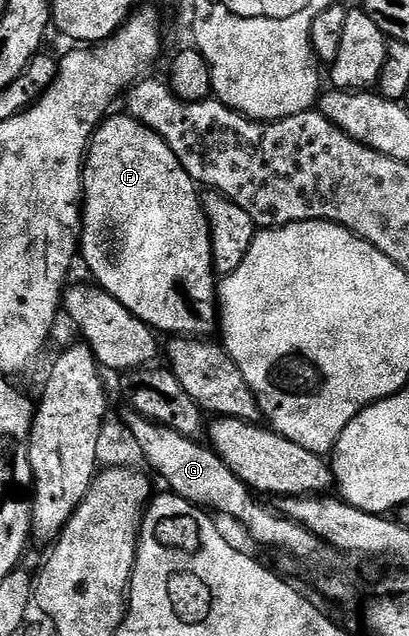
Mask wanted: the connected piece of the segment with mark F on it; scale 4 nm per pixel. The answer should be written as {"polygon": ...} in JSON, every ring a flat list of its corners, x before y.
{"polygon":[[126,112,112,113,104,117,99,128,91,137,91,144,87,147,87,156,83,160,83,232,79,236,81,262,87,265,100,290,109,292,133,314,139,317,155,332,164,330,167,336,211,336,217,330,217,275,213,264,213,248,211,247,211,226,203,211,203,199,200,187,185,172,181,160,173,156,173,148,157,136,148,126,142,126,136,118]]}

